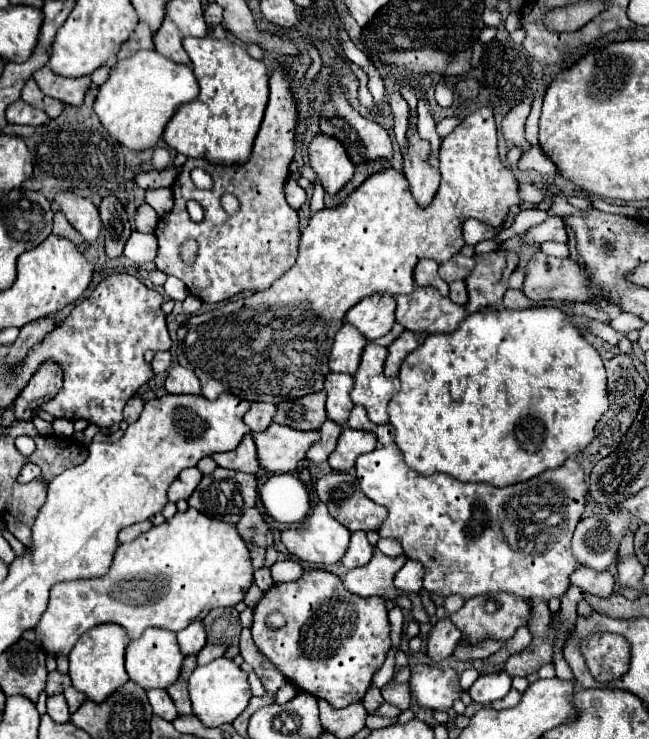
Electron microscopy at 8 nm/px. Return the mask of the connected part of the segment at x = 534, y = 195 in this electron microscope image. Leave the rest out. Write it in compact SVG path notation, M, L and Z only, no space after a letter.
M521 183L519 185L519 197L521 197L521 203L541 203L541 191L531 185L531 183Z

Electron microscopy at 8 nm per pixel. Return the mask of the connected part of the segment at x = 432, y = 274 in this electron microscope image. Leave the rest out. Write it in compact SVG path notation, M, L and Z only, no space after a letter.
M421 259L415 267L415 283L417 285L429 285L429 287L435 287L441 295L449 295L449 287L447 283L439 277L439 263L431 261L431 259Z

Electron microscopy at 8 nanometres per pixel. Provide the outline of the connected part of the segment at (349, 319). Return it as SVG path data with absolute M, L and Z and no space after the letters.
M371 295L347 311L345 323L353 325L369 341L379 339L395 323L395 299L391 295Z

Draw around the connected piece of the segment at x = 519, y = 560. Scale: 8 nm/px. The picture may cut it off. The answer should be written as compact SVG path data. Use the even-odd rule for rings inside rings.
M389 445L389 447L383 447L383 449L375 449L367 455L361 455L357 459L357 479L359 479L359 485L361 485L361 491L375 503L387 507L389 515L387 519L383 521L383 525L379 527L379 535L381 537L391 537L391 539L397 539L403 547L403 553L413 559L413 561L419 561L425 569L425 575L423 575L423 589L431 595L439 595L443 599L447 599L449 595L459 595L463 599L469 599L469 597L477 597L477 595L495 595L495 593L511 593L511 595L517 595L517 597L523 597L525 601L537 601L537 599L543 599L543 601L551 601L553 597L561 599L567 589L569 589L569 575L573 573L575 569L575 559L571 555L571 535L581 519L581 513L583 513L583 507L585 507L585 493L587 493L587 485L585 485L585 475L583 475L583 467L575 461L575 459L567 459L561 467L557 469L551 469L551 471L545 471L525 483L517 483L517 485L511 485L511 487L503 487L503 489L495 489L487 483L461 483L445 473L435 473L435 475L429 475L429 477L423 477L415 471L411 471L405 461L403 461L403 455L401 451L397 449L397 445ZM503 525L507 525L509 529L515 529L515 531L521 531L521 543L507 543L507 535L503 531Z

